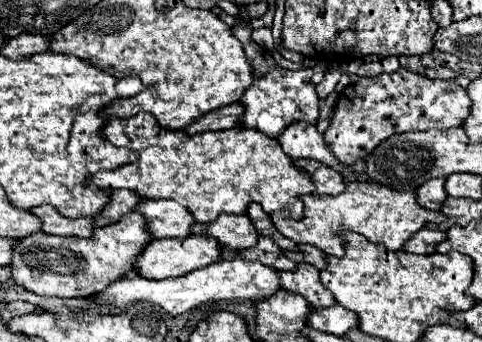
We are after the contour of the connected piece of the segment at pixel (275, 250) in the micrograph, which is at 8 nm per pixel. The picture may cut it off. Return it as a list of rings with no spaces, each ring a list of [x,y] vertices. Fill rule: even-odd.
[[[260,237],[258,243],[256,243],[256,247],[242,251],[242,257],[244,257],[244,259],[250,259],[250,261],[258,259],[260,263],[270,265],[270,267],[276,267],[276,269],[280,269],[280,271],[298,267],[298,263],[292,261],[292,259],[288,259],[288,257],[284,255],[284,251],[282,251],[278,245],[274,245],[274,241],[270,241],[270,237]]]

